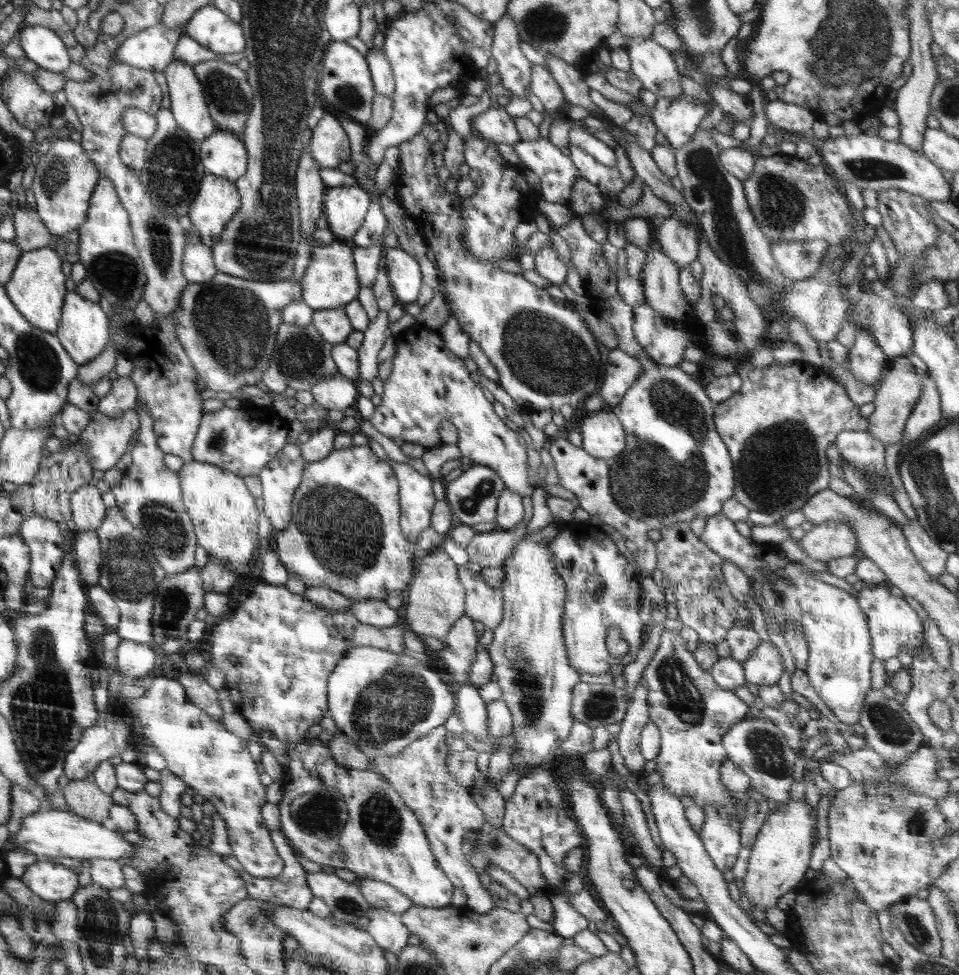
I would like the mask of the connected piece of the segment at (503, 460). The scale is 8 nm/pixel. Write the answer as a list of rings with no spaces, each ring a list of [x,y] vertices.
[[[417,323],[395,336],[396,356],[394,367],[384,382],[382,404],[374,409],[374,415],[369,420],[372,426],[388,437],[400,437],[404,441],[418,443],[427,448],[442,445],[438,429],[442,422],[451,422],[457,428],[457,444],[462,457],[470,457],[474,464],[492,468],[504,481],[505,488],[517,492],[520,496],[531,496],[533,486],[528,481],[526,472],[527,448],[526,442],[519,432],[510,429],[504,421],[496,415],[482,390],[482,386],[470,379],[470,371],[464,360],[454,355],[444,344],[441,335],[430,328],[424,328]]]

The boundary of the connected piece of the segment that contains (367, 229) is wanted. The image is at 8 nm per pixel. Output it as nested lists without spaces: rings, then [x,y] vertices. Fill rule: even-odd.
[[[372,195],[364,223],[356,231],[356,234],[353,234],[349,243],[356,247],[369,247],[374,245],[377,240],[380,240],[380,236],[385,234],[386,231],[386,216],[382,211],[382,207],[380,207],[379,198]]]

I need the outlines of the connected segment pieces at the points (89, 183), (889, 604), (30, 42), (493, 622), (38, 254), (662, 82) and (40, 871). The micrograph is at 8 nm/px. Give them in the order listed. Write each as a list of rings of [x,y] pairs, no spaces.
[[[58,139],[46,144],[38,155],[29,195],[32,208],[52,236],[61,236],[66,232],[78,230],[85,224],[92,208],[92,190],[96,188],[100,177],[100,171],[80,142]]]
[[[867,584],[865,588],[860,590],[857,600],[860,610],[866,616],[874,658],[885,661],[897,657],[903,651],[913,655],[916,648],[924,645],[923,624],[918,614],[904,599],[891,594],[888,584]]]
[[[29,25],[20,31],[21,45],[28,59],[57,74],[69,69],[71,64],[66,44],[56,32],[42,25]]]
[[[459,566],[459,572],[465,591],[465,616],[482,623],[486,629],[496,630],[504,616],[502,588],[487,587],[484,578],[472,575],[464,566]]]
[[[49,246],[23,252],[18,259],[10,280],[5,284],[10,300],[20,314],[44,332],[56,333],[60,328],[66,296],[66,276],[62,272],[62,260]]]
[[[641,36],[626,37],[624,50],[628,51],[630,72],[638,76],[642,87],[658,98],[680,99],[682,84],[681,74],[668,49],[658,45],[651,38]]]
[[[37,860],[28,865],[21,881],[40,898],[57,903],[78,890],[78,874],[58,863]]]

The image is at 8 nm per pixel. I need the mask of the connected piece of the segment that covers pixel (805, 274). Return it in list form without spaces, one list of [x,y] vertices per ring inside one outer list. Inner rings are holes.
[[[781,240],[771,243],[771,253],[787,280],[806,280],[820,270],[829,245],[826,241]]]

